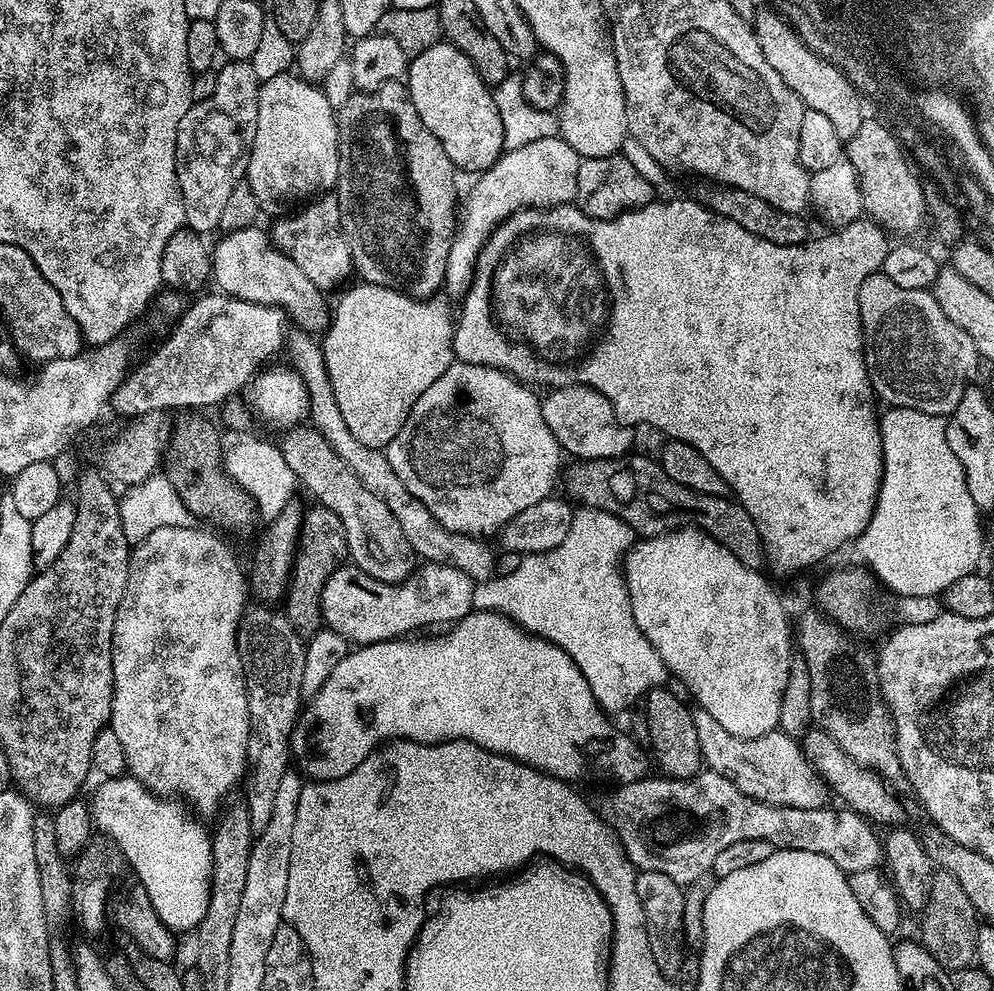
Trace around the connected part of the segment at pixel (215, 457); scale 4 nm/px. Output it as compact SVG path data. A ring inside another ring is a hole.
M188 414L185 416L188 416L185 420L180 418L175 421L175 428L172 429L172 436L163 456L163 471L166 473L169 482L173 484L174 490L178 492L186 510L197 521L203 522L221 533L229 532L232 536L246 535L256 522L258 523L258 509L254 498L224 471L226 448L225 445L220 445L219 430L204 417L204 414Z

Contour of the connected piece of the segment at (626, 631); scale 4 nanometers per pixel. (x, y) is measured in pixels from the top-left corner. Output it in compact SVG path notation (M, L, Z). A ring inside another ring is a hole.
M580 506L572 513L570 534L566 534L554 550L522 556L522 566L518 566L518 570L497 575L482 588L485 609L512 617L533 636L540 636L566 650L578 670L582 670L594 698L605 710L628 708L636 699L637 703L647 696L650 689L667 685L670 680L668 667L634 622L634 610L622 571L624 556L633 543L632 527L626 522L614 514L606 514L606 510Z

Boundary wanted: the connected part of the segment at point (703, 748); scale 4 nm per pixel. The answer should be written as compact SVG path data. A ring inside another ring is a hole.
M693 707L692 717L694 727L698 730L698 746L703 763L711 771L722 774L722 778L734 782L734 786L738 786L742 794L774 806L794 806L794 810L818 810L829 803L829 789L822 783L812 763L804 756L803 747L798 743L795 735L788 736L785 732L777 730L767 732L765 736L758 738L738 738L738 734L730 734L730 730L718 726L718 722L714 722L714 718L710 718L710 714L706 714L704 708Z

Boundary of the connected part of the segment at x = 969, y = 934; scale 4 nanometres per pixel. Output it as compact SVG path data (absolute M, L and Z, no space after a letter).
M940 870L933 875L928 901L919 920L920 943L949 973L959 973L975 961L978 913L970 898L966 898L966 893L962 891L962 886L958 878L954 878L954 874Z

